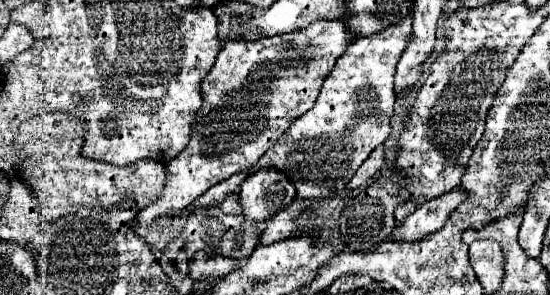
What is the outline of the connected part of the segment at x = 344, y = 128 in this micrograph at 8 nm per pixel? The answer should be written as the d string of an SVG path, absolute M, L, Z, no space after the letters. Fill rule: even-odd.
M406 16L402 24L390 26L380 34L354 40L338 58L334 70L326 76L314 108L294 120L282 140L278 140L254 168L238 172L230 176L230 180L216 184L194 200L194 206L212 206L222 202L230 192L240 190L240 184L248 174L264 166L282 170L294 182L298 198L332 198L342 192L360 164L390 134L390 118L396 102L394 70L406 48L410 32L412 18Z

